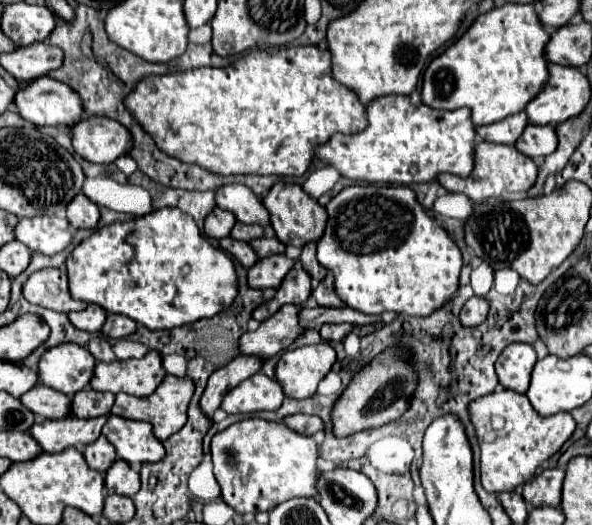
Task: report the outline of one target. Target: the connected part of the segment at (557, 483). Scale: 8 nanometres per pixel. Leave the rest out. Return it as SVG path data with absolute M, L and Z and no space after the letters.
M545 469L539 475L535 475L531 481L523 487L523 499L531 507L559 507L561 505L561 483L563 483L563 469Z

